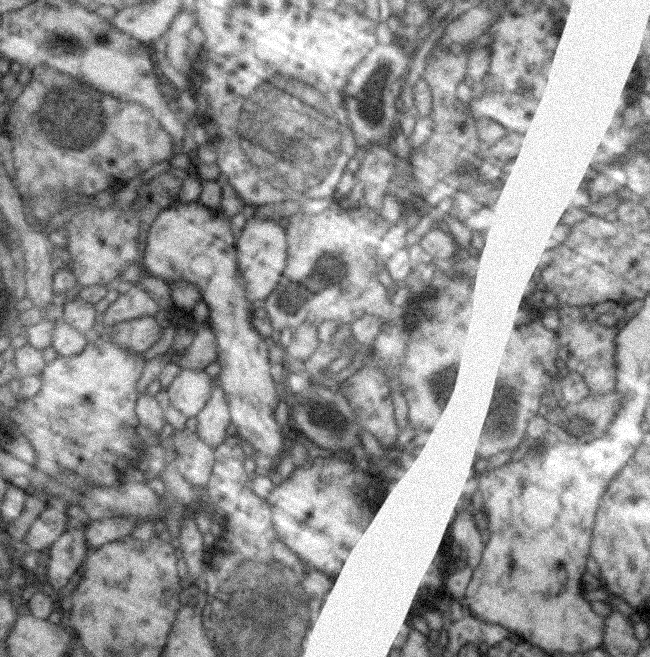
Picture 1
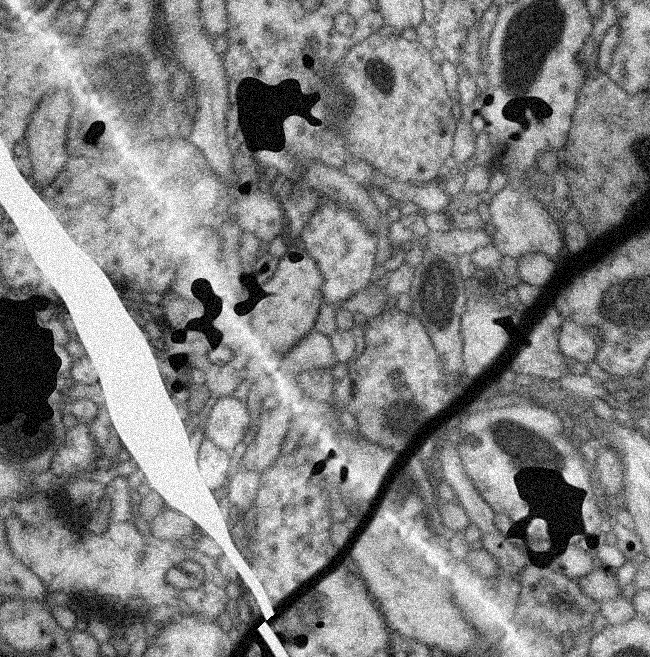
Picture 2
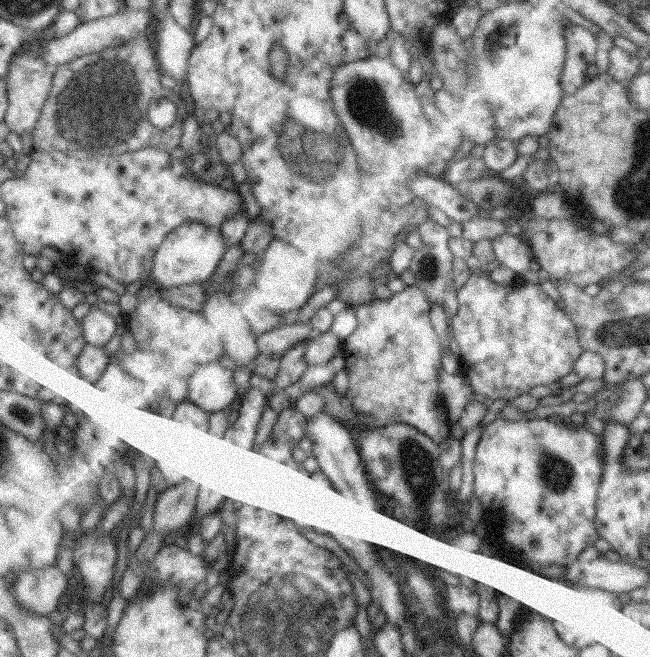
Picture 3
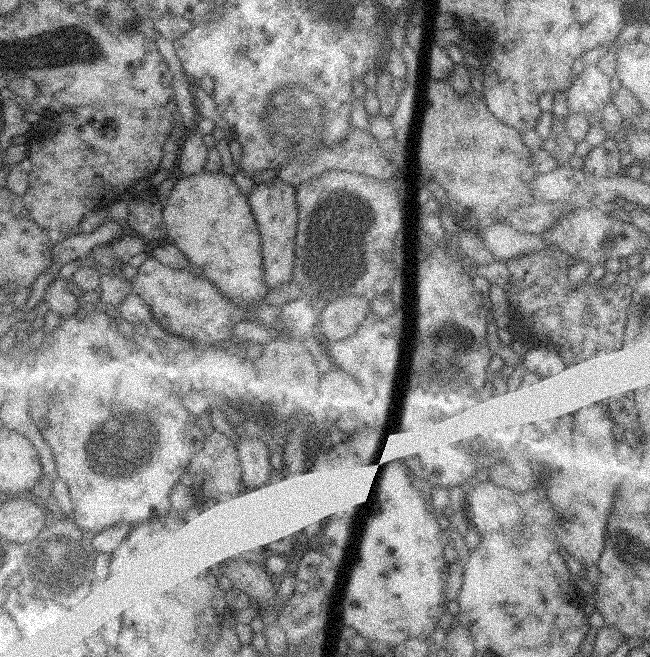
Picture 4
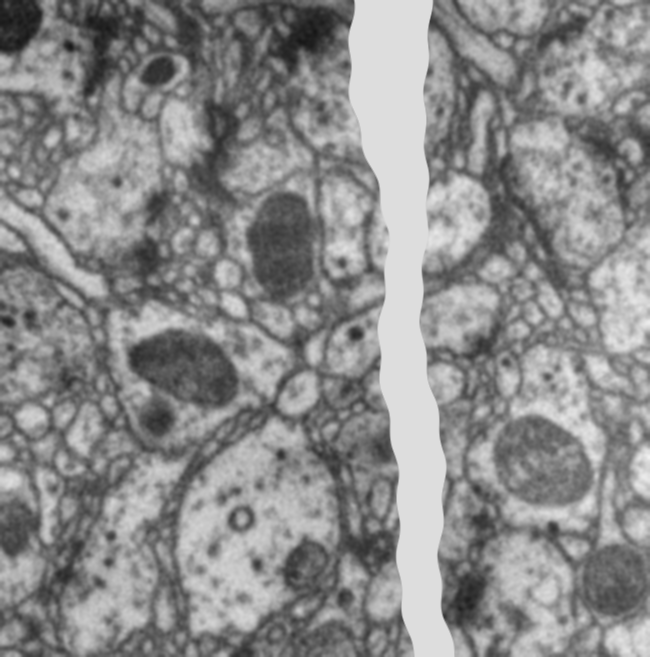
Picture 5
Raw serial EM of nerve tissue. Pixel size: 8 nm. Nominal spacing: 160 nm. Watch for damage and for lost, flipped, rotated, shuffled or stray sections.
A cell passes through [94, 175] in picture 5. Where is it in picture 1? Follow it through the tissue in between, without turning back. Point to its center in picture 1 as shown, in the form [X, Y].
[451, 149]

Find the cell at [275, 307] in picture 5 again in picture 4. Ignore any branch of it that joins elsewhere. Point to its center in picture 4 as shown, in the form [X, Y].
[340, 318]

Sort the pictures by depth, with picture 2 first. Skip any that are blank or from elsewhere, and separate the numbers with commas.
2, 3, 1, 4, 5

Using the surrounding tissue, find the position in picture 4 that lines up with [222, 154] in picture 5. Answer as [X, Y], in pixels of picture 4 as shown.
[391, 127]

